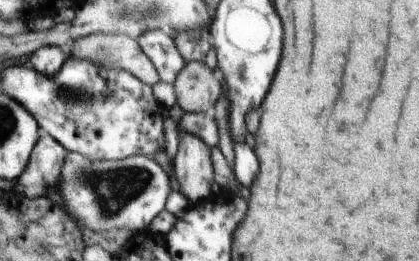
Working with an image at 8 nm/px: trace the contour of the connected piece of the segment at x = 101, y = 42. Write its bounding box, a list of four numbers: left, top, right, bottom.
[67,33,160,87]

